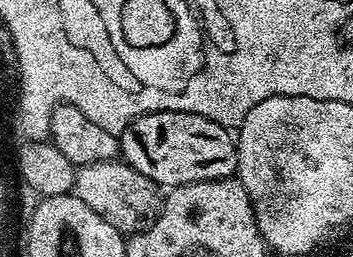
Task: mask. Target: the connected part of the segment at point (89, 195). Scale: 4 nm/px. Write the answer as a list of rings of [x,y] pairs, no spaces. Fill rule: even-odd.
[[[121,159],[81,165],[74,173],[73,195],[78,196],[84,206],[92,206],[104,222],[116,226],[116,230],[123,234],[145,229],[157,216],[160,207],[159,185],[154,184],[152,178],[144,178],[144,174]]]

